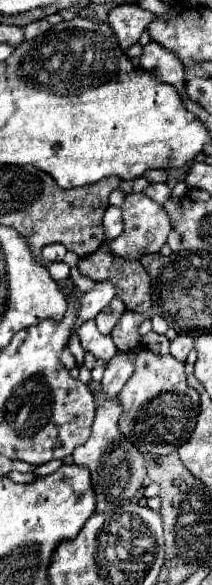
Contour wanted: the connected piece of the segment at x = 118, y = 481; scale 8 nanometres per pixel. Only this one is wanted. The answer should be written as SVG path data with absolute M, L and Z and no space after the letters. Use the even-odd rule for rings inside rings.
M89 380L87 386L91 394L95 396L97 412L95 412L93 432L89 440L73 452L73 460L77 466L85 466L91 474L91 484L93 484L95 498L97 498L95 512L99 514L105 510L115 510L117 506L123 506L125 502L129 502L137 494L137 490L143 488L147 466L145 466L143 454L119 430L117 422L121 416L121 402L117 402L115 398L107 398L107 394L101 388L101 382Z

